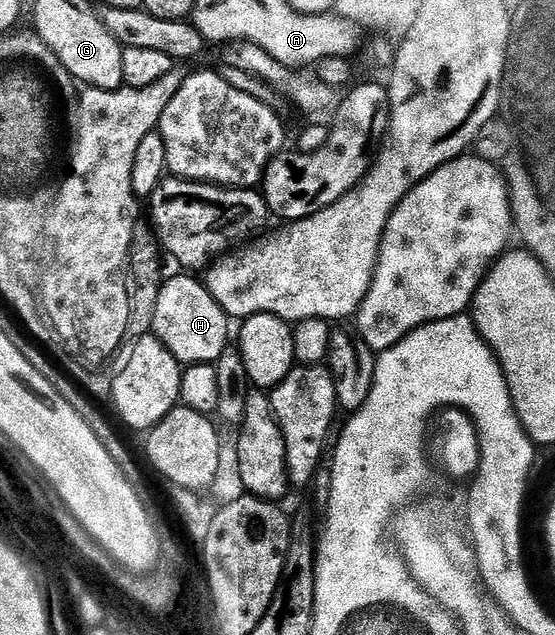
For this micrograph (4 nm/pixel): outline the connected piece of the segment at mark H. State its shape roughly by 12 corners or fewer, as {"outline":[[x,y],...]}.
{"outline":[[193,275],[165,281],[153,335],[179,364],[214,364],[231,317]]}

